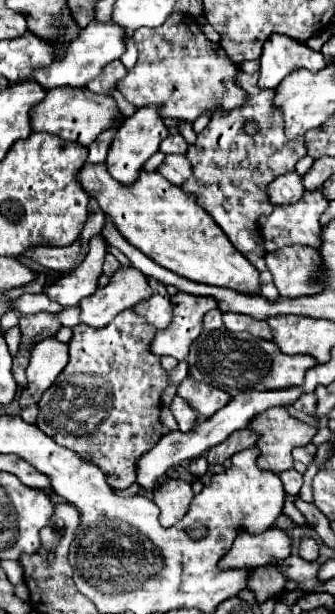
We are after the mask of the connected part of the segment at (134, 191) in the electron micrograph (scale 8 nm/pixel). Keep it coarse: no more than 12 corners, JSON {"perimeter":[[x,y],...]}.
{"perimeter":[[105,163],[77,181],[119,233],[197,283],[259,293],[257,269],[193,193]]}

